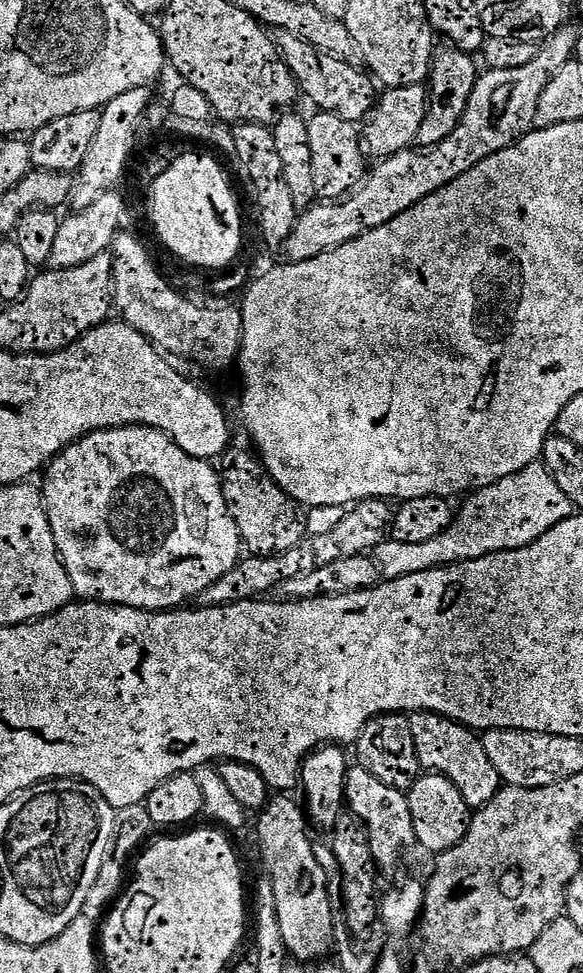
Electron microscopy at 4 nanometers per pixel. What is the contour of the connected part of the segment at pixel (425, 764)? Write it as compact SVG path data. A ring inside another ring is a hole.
M428 712L411 713L410 719L414 746L425 773L445 776L450 782L454 782L472 810L484 808L500 793L502 781L498 770L487 757L483 739L473 729L464 728L461 724Z

